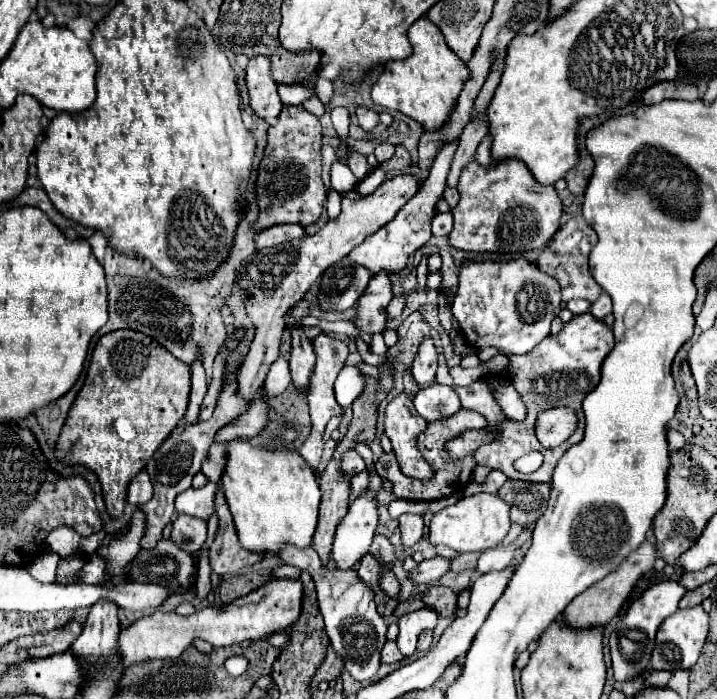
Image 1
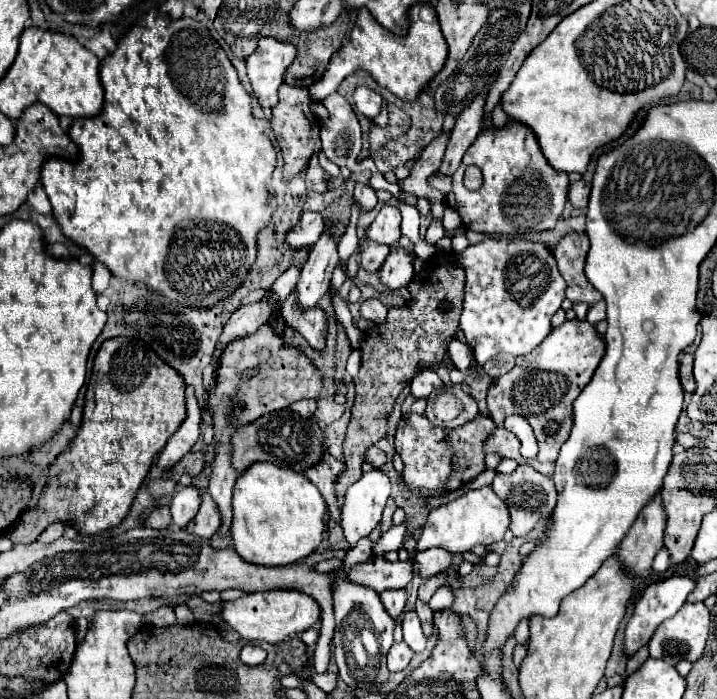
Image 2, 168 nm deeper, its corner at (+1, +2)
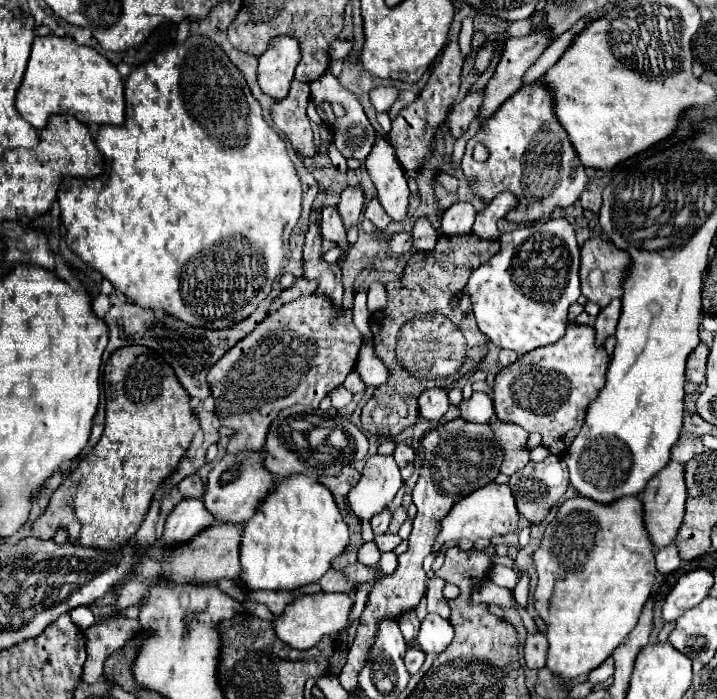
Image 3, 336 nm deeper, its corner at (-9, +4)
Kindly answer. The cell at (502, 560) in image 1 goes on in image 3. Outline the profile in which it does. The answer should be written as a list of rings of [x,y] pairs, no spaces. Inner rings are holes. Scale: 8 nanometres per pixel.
[[[496,566],[490,574],[490,580],[498,586],[506,586],[510,590],[514,590],[514,586],[518,584],[518,574],[512,570],[512,568],[506,568],[506,566]]]

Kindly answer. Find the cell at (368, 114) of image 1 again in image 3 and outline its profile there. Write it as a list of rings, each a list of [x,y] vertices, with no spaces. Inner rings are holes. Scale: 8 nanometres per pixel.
[[[376,86],[372,92],[370,92],[370,102],[374,104],[374,108],[378,110],[378,112],[384,112],[384,110],[388,110],[394,102],[396,102],[396,98],[398,98],[398,88],[394,88],[394,86]]]

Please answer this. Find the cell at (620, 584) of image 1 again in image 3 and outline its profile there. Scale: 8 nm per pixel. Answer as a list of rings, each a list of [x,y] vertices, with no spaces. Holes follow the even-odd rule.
[[[670,460],[652,480],[648,480],[644,492],[640,494],[640,500],[644,504],[644,522],[646,522],[646,530],[656,546],[668,546],[674,542],[678,528],[682,524],[684,518],[684,502],[686,502],[686,484],[684,484],[684,464]]]

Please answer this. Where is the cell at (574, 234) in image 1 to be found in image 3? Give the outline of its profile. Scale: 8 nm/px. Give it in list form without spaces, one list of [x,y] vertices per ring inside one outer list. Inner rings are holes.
[[[592,238],[588,240],[584,246],[582,246],[582,264],[580,264],[580,288],[582,288],[582,294],[598,304],[600,308],[604,308],[612,298],[620,298],[622,296],[622,284],[628,276],[628,270],[630,270],[630,262],[632,258],[616,248],[612,242],[608,240],[600,240],[600,238]]]

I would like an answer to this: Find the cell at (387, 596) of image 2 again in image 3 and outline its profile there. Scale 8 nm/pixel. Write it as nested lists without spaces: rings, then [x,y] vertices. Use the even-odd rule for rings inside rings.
[[[414,610],[406,612],[404,616],[400,616],[400,622],[398,622],[398,624],[400,624],[400,630],[402,630],[402,634],[404,634],[406,644],[410,646],[412,640],[416,640],[418,628],[420,628],[420,622],[418,622],[418,618],[416,618],[416,612],[414,612]]]

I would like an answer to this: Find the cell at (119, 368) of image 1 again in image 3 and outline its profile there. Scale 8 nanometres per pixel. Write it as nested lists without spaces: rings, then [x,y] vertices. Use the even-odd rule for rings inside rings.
[[[124,346],[118,348],[104,370],[104,390],[106,390],[106,428],[96,444],[96,448],[84,456],[78,466],[66,476],[62,486],[52,494],[48,510],[32,524],[32,536],[48,540],[58,528],[68,532],[72,544],[90,548],[116,548],[126,544],[140,528],[154,492],[158,486],[170,478],[178,462],[190,448],[190,442],[198,430],[198,422],[192,414],[190,396],[180,386],[174,370],[150,348],[146,346]]]

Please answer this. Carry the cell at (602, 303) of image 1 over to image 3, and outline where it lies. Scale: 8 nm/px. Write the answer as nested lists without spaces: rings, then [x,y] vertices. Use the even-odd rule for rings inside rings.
[[[616,298],[616,300],[612,300],[606,308],[602,308],[602,312],[598,314],[596,324],[594,324],[596,344],[598,344],[598,346],[604,346],[606,340],[608,340],[610,336],[614,336],[616,324],[618,324],[618,318],[620,318],[620,312],[622,312],[622,302],[620,302],[620,298]]]

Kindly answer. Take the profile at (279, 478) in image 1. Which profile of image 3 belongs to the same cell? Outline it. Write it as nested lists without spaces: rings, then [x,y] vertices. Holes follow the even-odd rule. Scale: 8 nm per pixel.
[[[308,476],[280,480],[274,494],[270,494],[256,516],[244,524],[240,578],[248,590],[292,592],[300,586],[314,584],[330,570],[332,560],[344,552],[348,536],[348,526],[328,488]]]

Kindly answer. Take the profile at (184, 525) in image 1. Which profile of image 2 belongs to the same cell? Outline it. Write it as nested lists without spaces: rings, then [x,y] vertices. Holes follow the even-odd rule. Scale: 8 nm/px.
[[[206,494],[206,502],[202,502],[198,514],[194,520],[188,522],[186,530],[190,530],[190,534],[198,536],[198,538],[212,538],[212,534],[218,530],[220,526],[220,514],[218,514],[218,506],[214,504],[214,500]]]

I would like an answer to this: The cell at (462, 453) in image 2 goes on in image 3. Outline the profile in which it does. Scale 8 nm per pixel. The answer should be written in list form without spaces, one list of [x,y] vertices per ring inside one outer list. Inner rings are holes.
[[[492,422],[492,428],[506,458],[500,470],[512,476],[516,470],[524,468],[530,462],[530,450],[526,448],[528,432],[524,432],[524,428],[516,424],[506,424],[506,422]]]

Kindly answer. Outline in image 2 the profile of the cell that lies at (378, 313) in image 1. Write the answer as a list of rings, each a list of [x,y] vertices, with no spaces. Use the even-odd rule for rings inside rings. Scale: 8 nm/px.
[[[392,248],[390,254],[386,256],[386,262],[378,270],[378,276],[388,290],[398,290],[402,286],[408,286],[412,282],[412,258],[406,250],[402,248]]]

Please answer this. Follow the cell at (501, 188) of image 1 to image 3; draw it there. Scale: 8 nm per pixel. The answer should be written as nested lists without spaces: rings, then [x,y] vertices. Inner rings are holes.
[[[542,78],[534,80],[510,96],[466,144],[462,172],[470,180],[472,192],[482,196],[486,202],[492,202],[494,196],[504,190],[510,190],[520,198],[520,206],[506,214],[508,220],[546,220],[556,208],[574,204],[588,186],[584,164],[580,164],[580,158],[576,156],[576,150],[552,108],[554,96],[548,92],[548,84],[544,84]],[[478,142],[490,150],[490,158],[486,162],[476,162],[472,158],[472,148]],[[570,170],[576,170],[576,178],[570,178]]]

